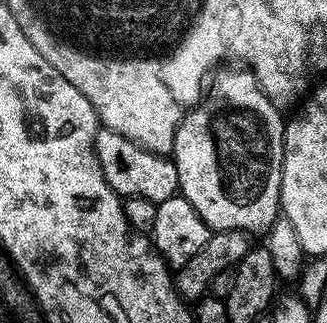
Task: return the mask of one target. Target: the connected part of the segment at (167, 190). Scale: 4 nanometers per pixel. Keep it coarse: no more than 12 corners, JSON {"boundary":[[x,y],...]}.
{"boundary":[[98,127],[93,145],[118,196],[178,195],[169,156]]}

